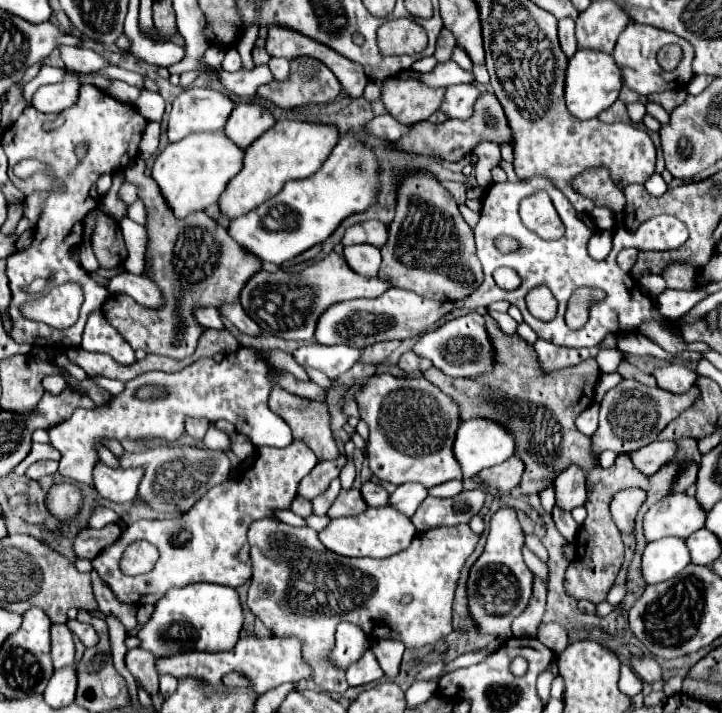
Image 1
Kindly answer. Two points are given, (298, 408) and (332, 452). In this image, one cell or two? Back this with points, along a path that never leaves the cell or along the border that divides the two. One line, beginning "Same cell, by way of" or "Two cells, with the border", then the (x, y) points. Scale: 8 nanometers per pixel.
Same cell, by way of (314, 428)

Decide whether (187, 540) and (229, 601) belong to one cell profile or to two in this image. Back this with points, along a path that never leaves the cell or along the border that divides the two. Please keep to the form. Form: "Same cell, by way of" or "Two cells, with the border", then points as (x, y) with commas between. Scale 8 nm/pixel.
Two cells, with the border (155, 605), (161, 600), (161, 597), (164, 597), (165, 593), (172, 588), (186, 587), (192, 584), (202, 582), (214, 583), (217, 585), (236, 588)

